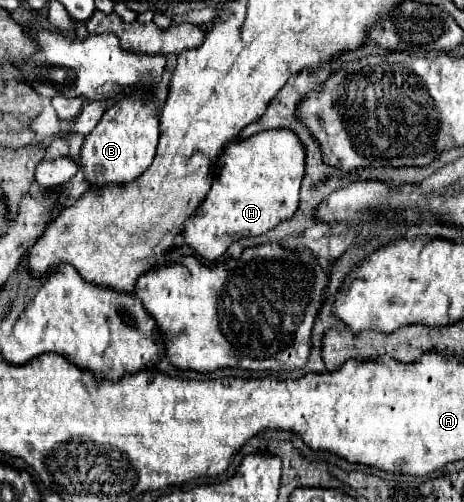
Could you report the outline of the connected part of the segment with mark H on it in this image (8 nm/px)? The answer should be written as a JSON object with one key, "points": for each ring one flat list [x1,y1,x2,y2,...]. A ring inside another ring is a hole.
{"points":[[276,128,258,132,246,140,228,142,218,162,220,172,216,168,210,192,198,214,184,226,186,244,206,260,220,258,232,242,260,236,296,212,306,168,306,148,292,130]]}

